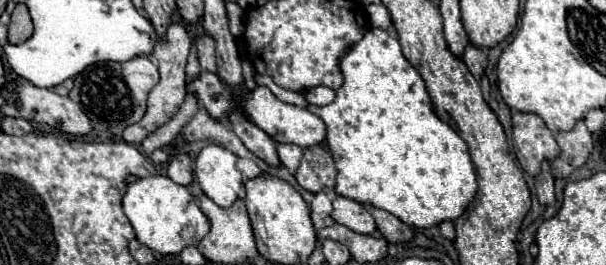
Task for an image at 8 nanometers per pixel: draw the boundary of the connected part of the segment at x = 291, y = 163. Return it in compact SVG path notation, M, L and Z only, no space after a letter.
M279 145L277 147L277 155L281 159L281 163L289 169L289 171L295 171L301 163L301 157L303 157L303 149L299 145Z

